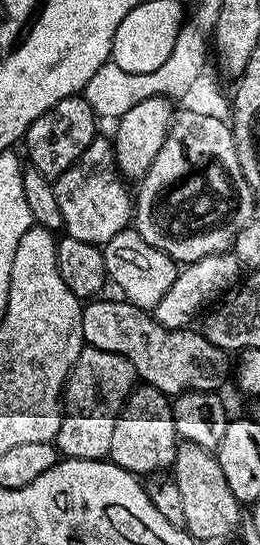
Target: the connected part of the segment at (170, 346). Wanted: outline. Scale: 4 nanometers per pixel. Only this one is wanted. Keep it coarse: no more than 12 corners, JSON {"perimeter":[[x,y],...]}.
{"perimeter":[[124,300],[84,303],[85,346],[176,396],[220,391],[231,358]]}

